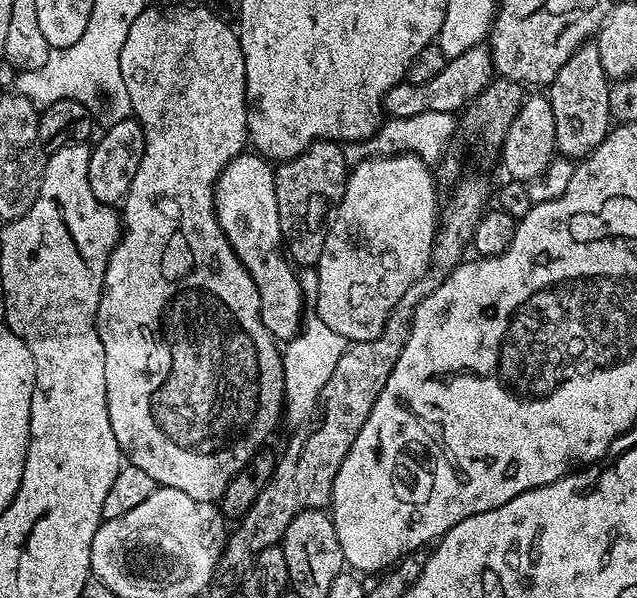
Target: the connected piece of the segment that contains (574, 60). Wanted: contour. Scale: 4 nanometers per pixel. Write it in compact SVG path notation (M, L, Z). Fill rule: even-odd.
M587 44L572 52L565 64L549 83L548 97L552 104L552 116L556 116L557 153L571 160L581 160L606 139L612 129L608 108L610 82L600 64L597 45Z

